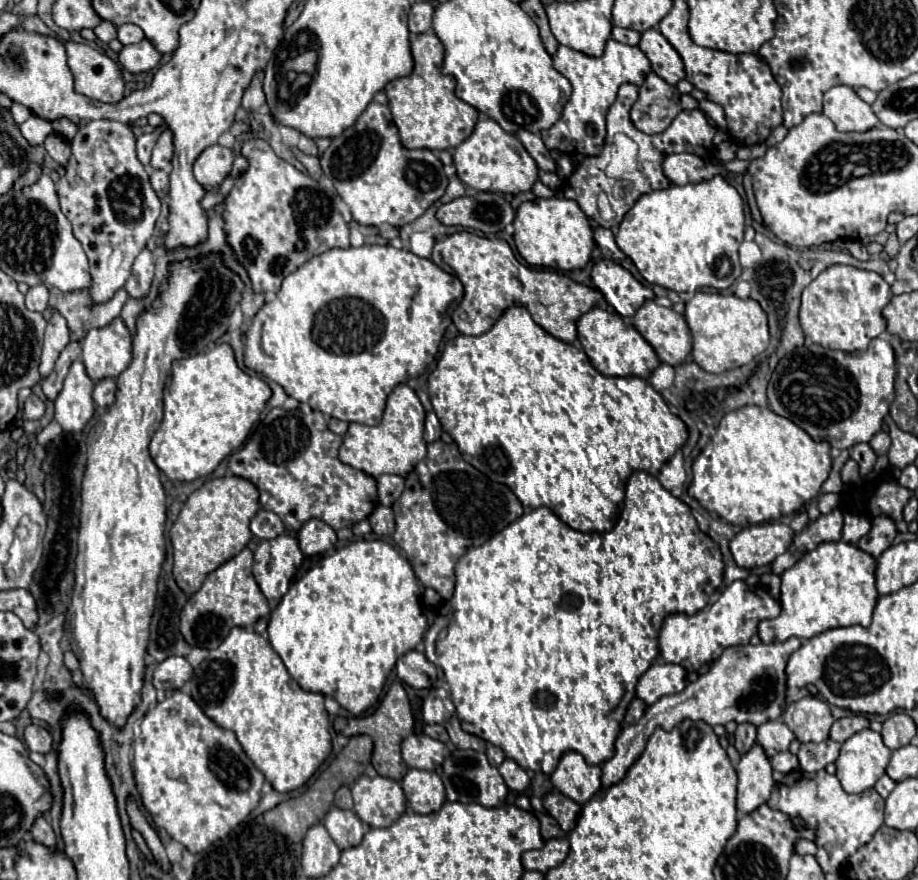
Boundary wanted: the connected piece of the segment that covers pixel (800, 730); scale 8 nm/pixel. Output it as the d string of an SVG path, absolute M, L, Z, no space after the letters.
M806 696L798 702L792 702L784 716L784 724L796 734L800 742L822 742L828 738L830 726L834 722L826 702Z

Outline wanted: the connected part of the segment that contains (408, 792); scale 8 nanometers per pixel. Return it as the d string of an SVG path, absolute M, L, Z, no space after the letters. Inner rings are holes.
M408 770L402 780L402 790L408 802L408 808L418 814L436 812L446 802L446 792L440 776L436 772Z

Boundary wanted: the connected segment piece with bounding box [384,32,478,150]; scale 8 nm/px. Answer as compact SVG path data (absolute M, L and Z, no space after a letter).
M434 32L418 34L412 40L412 56L414 56L412 74L396 78L388 82L384 88L394 116L394 124L400 130L402 144L406 148L428 148L428 150L456 148L472 134L478 122L478 110L460 100L454 94L456 80L440 72L440 66L444 62L444 48Z

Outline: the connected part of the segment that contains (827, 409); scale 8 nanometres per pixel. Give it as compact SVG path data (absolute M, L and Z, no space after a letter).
M874 338L864 352L842 352L828 350L818 344L808 344L786 354L778 362L768 382L768 402L778 416L786 416L798 424L814 440L828 440L844 450L858 442L868 442L882 428L882 420L888 414L890 402L894 400L894 376L894 350L884 338Z

